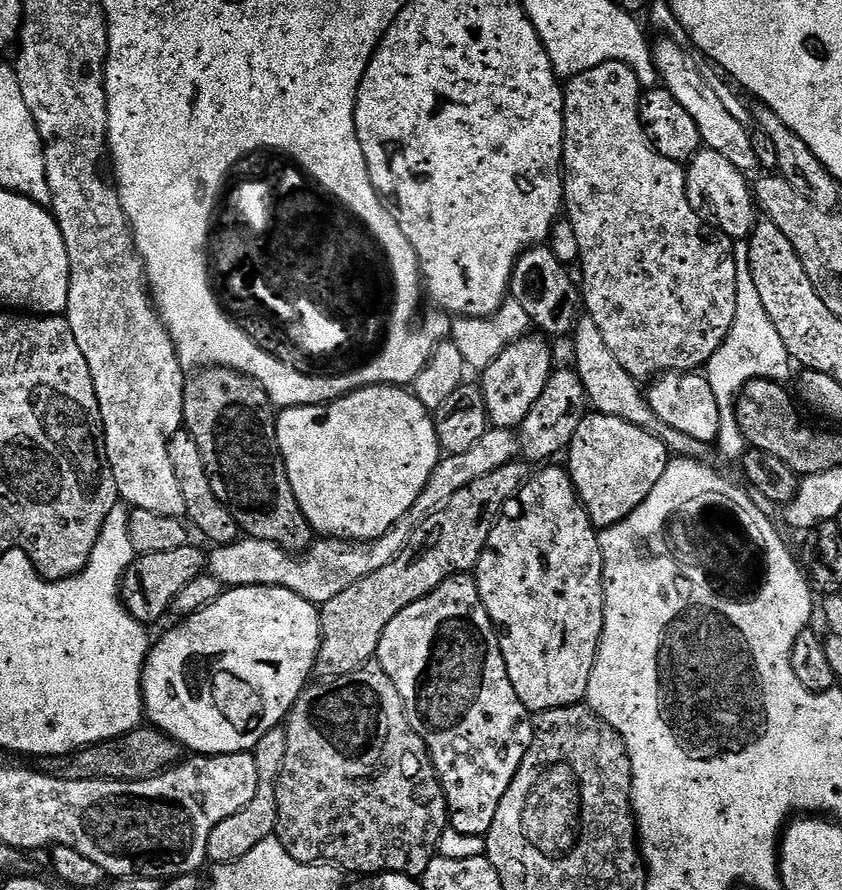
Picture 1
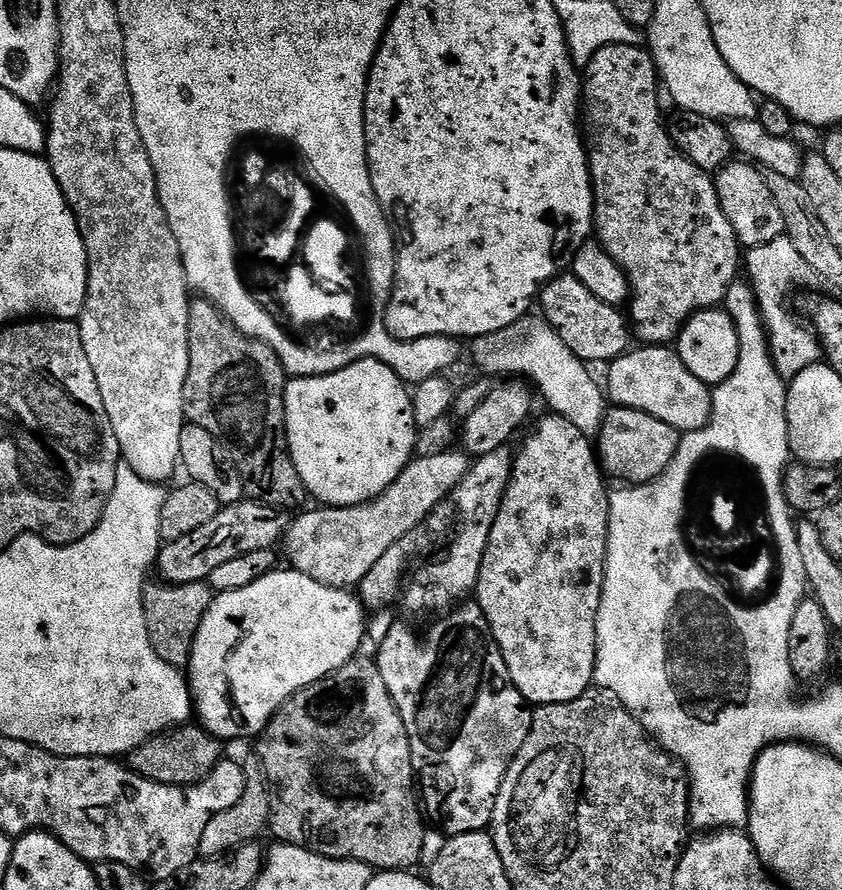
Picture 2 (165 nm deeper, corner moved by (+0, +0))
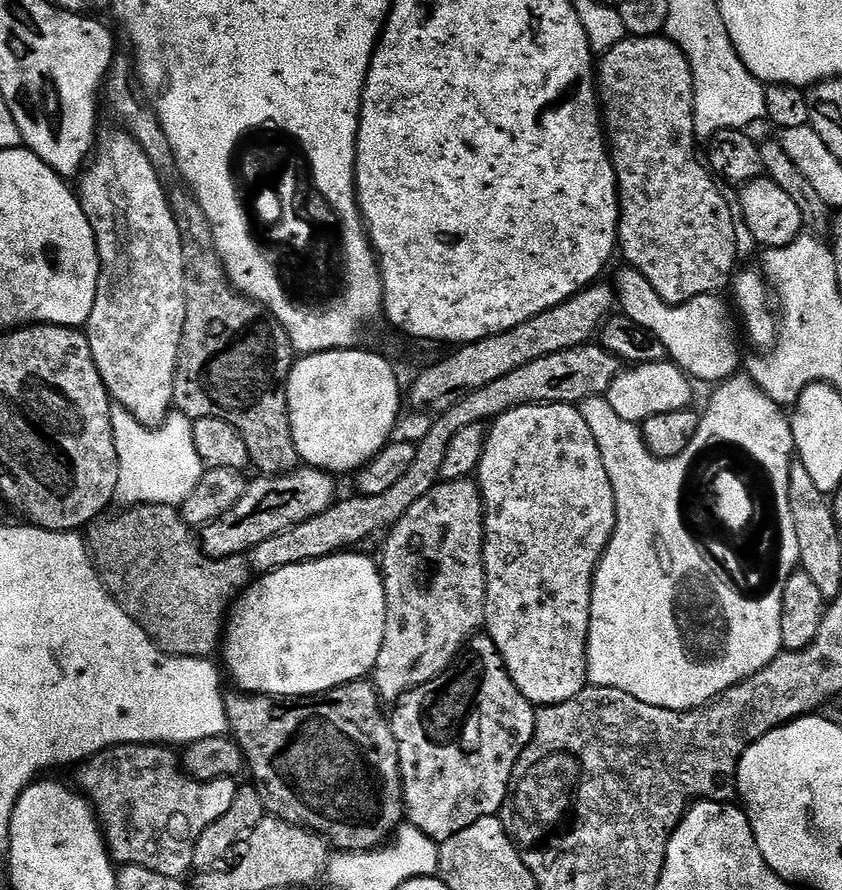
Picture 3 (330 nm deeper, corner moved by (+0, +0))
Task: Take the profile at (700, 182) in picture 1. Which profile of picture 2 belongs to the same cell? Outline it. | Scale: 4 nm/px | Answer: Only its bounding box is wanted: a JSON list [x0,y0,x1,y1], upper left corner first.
[714,162,785,249]

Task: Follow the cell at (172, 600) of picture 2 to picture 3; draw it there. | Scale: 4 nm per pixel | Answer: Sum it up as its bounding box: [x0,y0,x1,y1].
[86,504,250,657]

